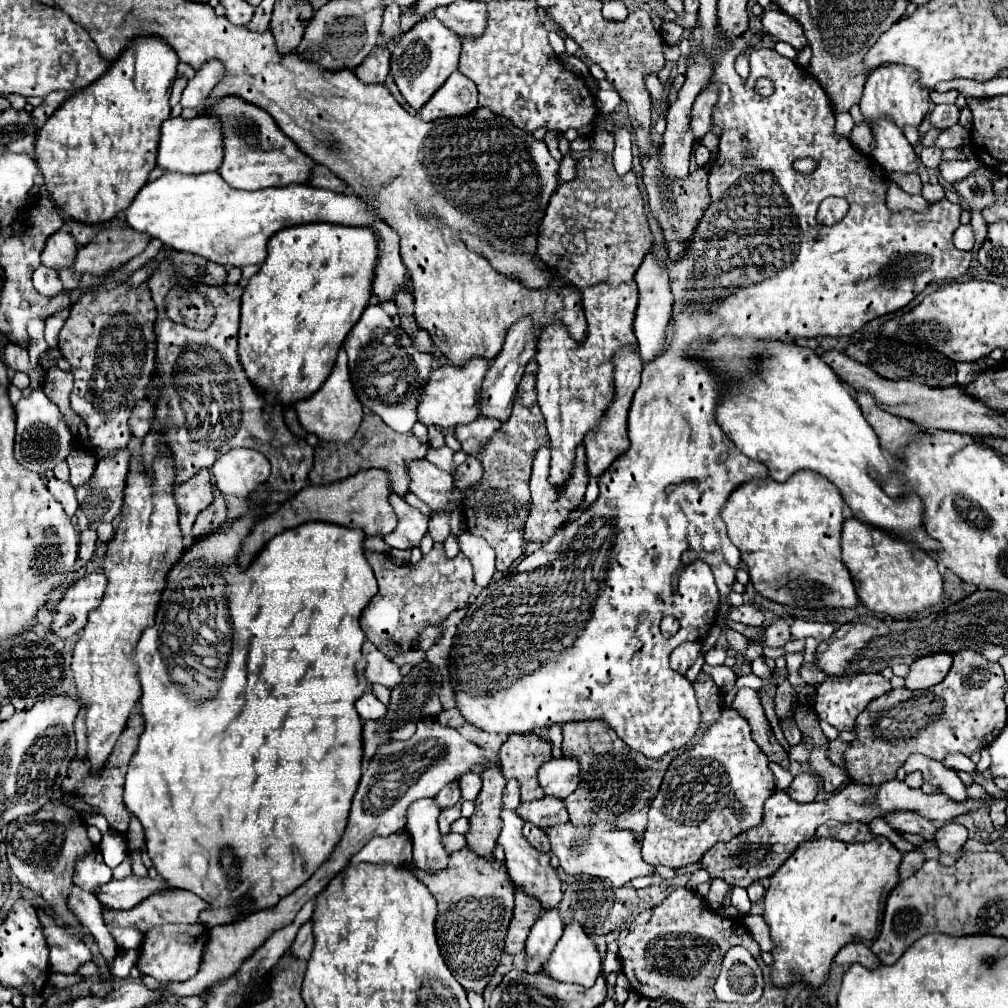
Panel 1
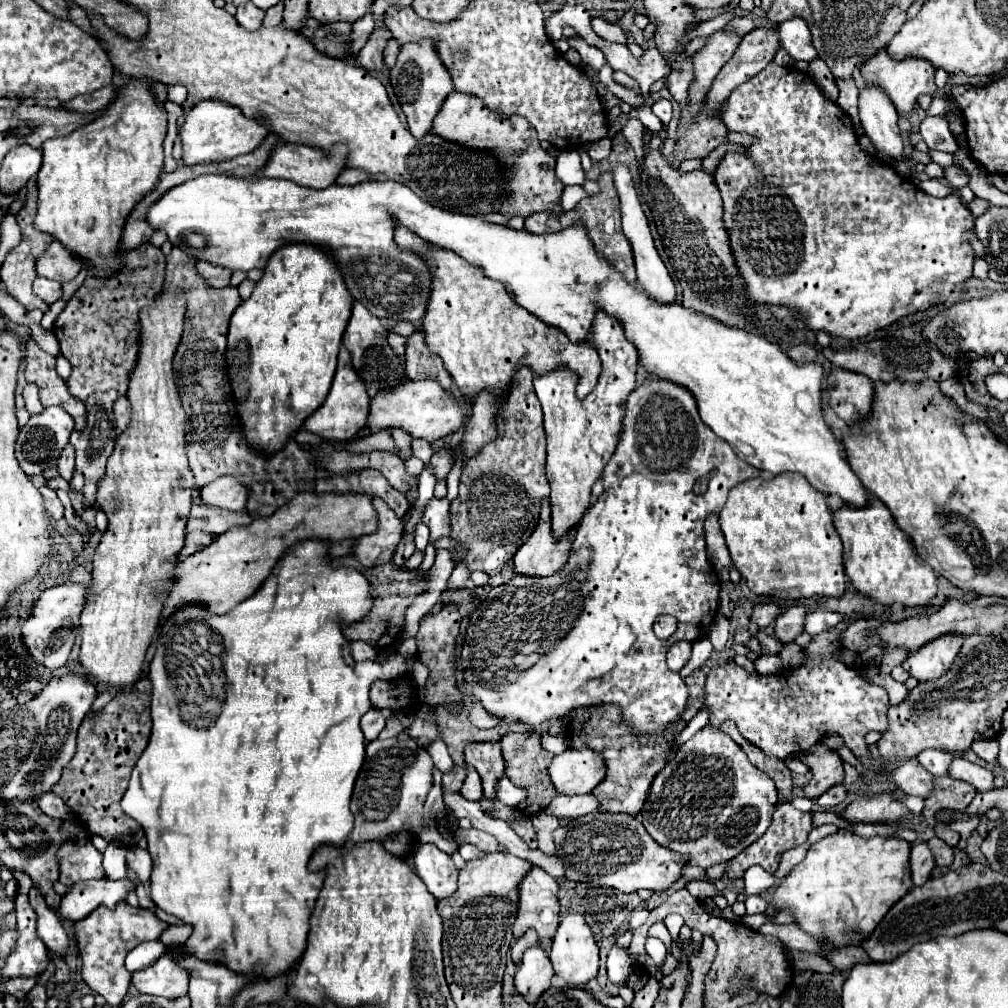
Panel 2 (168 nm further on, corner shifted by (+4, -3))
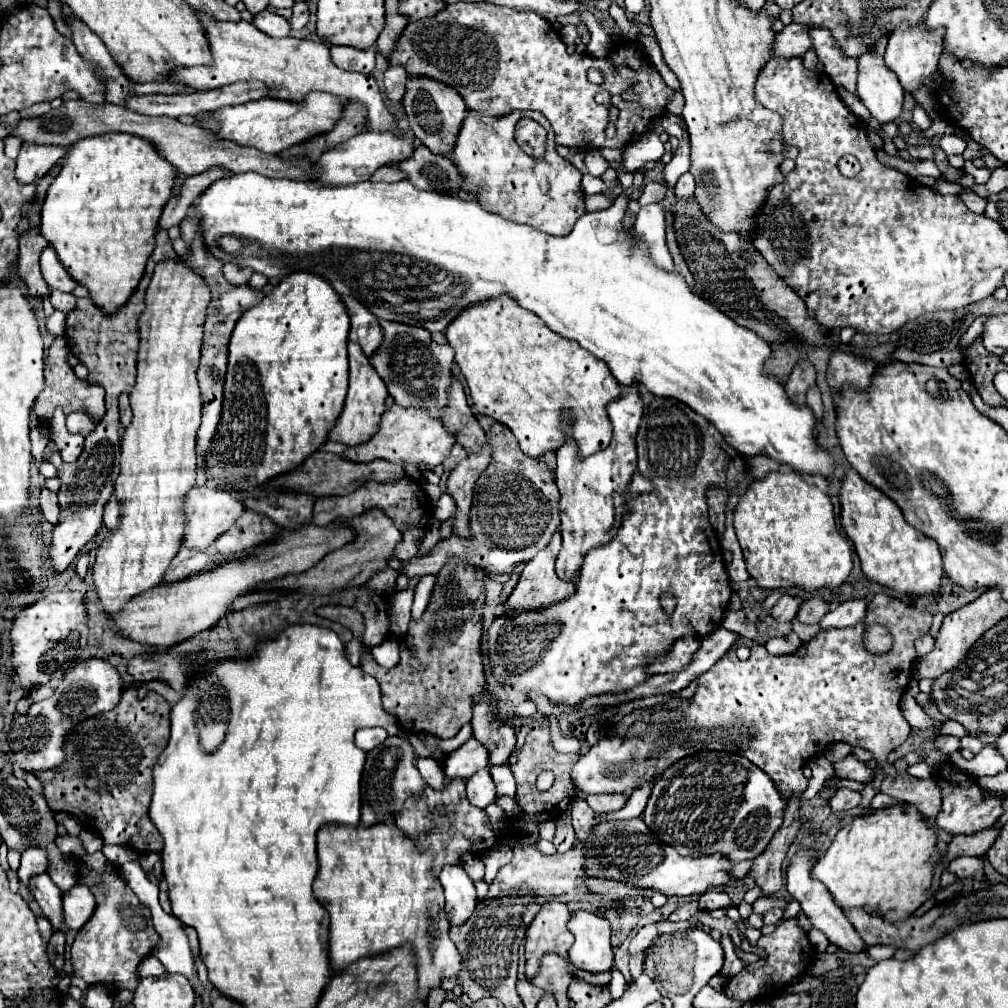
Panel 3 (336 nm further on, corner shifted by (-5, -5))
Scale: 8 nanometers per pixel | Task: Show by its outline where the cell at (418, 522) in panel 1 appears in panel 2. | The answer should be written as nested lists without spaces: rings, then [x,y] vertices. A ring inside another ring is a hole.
[[[373,498],[373,508],[377,512],[377,522],[379,522],[377,530],[369,536],[357,538],[355,546],[351,548],[351,554],[365,568],[389,562],[395,554],[399,540],[403,538],[403,522],[381,498]]]

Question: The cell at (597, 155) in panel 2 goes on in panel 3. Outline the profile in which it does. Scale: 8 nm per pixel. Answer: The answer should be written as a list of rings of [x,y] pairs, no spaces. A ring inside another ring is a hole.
[[[590,150],[590,152],[586,152],[584,164],[586,164],[586,168],[588,168],[588,172],[590,172],[592,176],[602,176],[602,174],[606,172],[606,168],[610,166],[610,164],[602,158],[600,150]]]

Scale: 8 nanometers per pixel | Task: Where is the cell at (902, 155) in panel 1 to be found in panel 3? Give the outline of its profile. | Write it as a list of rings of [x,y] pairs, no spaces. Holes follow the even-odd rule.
[[[874,52],[858,58],[858,98],[878,122],[894,122],[904,104],[904,92],[894,72],[886,70],[882,56]]]

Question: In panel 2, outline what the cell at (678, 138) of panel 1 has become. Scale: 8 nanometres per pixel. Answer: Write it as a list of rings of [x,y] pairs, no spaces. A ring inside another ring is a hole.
[[[715,32],[709,38],[709,42],[693,56],[695,82],[691,86],[691,100],[689,100],[691,112],[699,112],[703,96],[709,92],[717,72],[721,70],[721,64],[725,64],[733,56],[739,42],[741,38],[737,34]]]

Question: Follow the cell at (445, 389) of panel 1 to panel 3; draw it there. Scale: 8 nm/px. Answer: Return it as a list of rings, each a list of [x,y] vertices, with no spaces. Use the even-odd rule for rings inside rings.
[[[394,402],[382,414],[382,422],[380,422],[380,428],[374,434],[374,438],[370,438],[364,444],[358,444],[354,448],[346,448],[346,452],[342,456],[352,462],[370,462],[374,458],[384,458],[384,460],[398,462],[398,464],[424,462],[428,466],[436,466],[436,464],[442,464],[442,460],[450,454],[454,444],[456,444],[456,434],[448,432],[446,426],[442,424],[442,420],[430,418],[428,410],[422,410],[416,406],[402,408]]]

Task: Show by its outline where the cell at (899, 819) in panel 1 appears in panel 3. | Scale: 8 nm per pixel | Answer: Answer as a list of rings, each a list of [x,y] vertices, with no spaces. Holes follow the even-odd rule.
[[[970,856],[956,858],[956,860],[950,862],[948,870],[958,874],[958,878],[976,878],[976,880],[984,878],[984,870],[982,870],[982,860],[980,858],[970,858]]]

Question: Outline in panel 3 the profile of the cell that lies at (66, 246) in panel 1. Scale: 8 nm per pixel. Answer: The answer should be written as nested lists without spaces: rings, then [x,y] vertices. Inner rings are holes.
[[[48,246],[42,256],[40,256],[40,266],[42,266],[42,276],[48,282],[48,286],[52,290],[62,290],[62,292],[72,292],[78,282],[66,272],[66,268],[62,266],[62,262],[58,260],[56,252],[52,246]]]

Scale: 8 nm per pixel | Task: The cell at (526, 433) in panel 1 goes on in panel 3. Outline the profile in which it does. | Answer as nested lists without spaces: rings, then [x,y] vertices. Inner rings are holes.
[[[500,422],[492,426],[488,442],[492,446],[492,462],[476,482],[468,520],[470,536],[460,538],[458,534],[450,534],[448,540],[436,544],[428,554],[414,556],[402,570],[410,578],[436,574],[452,558],[482,568],[486,574],[510,574],[518,564],[542,550],[558,530],[560,494],[554,482],[556,454],[550,450],[538,458],[526,456],[510,428]]]

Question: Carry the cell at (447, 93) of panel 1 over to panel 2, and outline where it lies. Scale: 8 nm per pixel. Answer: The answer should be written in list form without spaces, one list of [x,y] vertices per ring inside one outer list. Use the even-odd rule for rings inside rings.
[[[453,92],[437,114],[433,132],[443,140],[463,144],[465,148],[473,148],[479,152],[493,152],[493,156],[497,156],[507,178],[505,196],[511,200],[503,202],[501,214],[527,218],[535,212],[549,212],[553,216],[565,212],[561,208],[561,194],[565,184],[555,176],[557,160],[539,146],[535,128],[523,116],[503,116],[499,112],[491,112],[483,100]]]

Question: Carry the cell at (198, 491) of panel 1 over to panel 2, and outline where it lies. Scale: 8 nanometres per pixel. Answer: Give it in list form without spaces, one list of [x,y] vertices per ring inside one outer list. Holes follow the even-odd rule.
[[[195,498],[195,504],[191,508],[191,516],[187,522],[187,530],[203,530],[209,532],[213,536],[225,534],[229,528],[235,526],[247,526],[251,524],[251,516],[241,510],[241,512],[225,512],[225,510],[217,510],[217,508],[205,508],[205,504],[201,504],[201,498]]]

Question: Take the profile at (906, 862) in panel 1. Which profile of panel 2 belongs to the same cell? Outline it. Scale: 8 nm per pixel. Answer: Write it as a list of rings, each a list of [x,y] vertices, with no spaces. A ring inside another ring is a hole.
[[[927,842],[915,844],[913,850],[911,850],[911,876],[913,876],[913,884],[915,886],[925,884],[933,868],[935,868],[935,860],[933,860],[933,854],[931,854]]]

